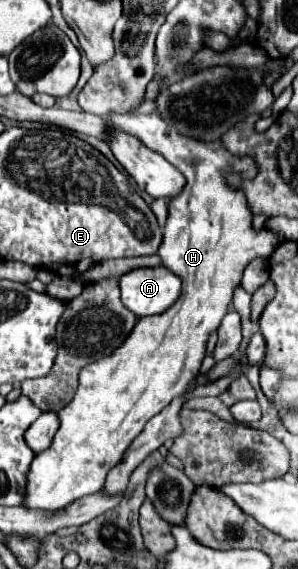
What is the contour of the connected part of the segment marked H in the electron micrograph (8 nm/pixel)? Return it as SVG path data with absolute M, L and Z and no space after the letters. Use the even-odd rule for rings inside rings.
M147 100L141 108L137 108L133 118L109 118L109 122L123 128L125 132L133 132L147 148L163 154L187 180L185 188L169 200L169 218L165 222L163 242L157 252L161 256L161 264L181 278L181 296L165 312L149 318L139 318L127 340L115 348L113 354L85 366L79 372L79 388L73 400L57 412L59 430L53 438L53 444L45 452L37 454L31 462L25 500L27 508L57 510L85 494L95 494L101 490L107 472L123 458L125 450L143 430L143 426L175 396L181 396L189 382L199 374L209 334L219 328L223 316L229 312L233 292L241 284L245 266L255 258L267 258L279 244L271 230L253 228L253 214L247 206L243 190L231 186L227 180L231 174L239 174L243 180L255 178L257 164L251 156L233 156L221 140L201 142L185 136L169 136L169 132L165 132L165 122L155 110L155 100Z

